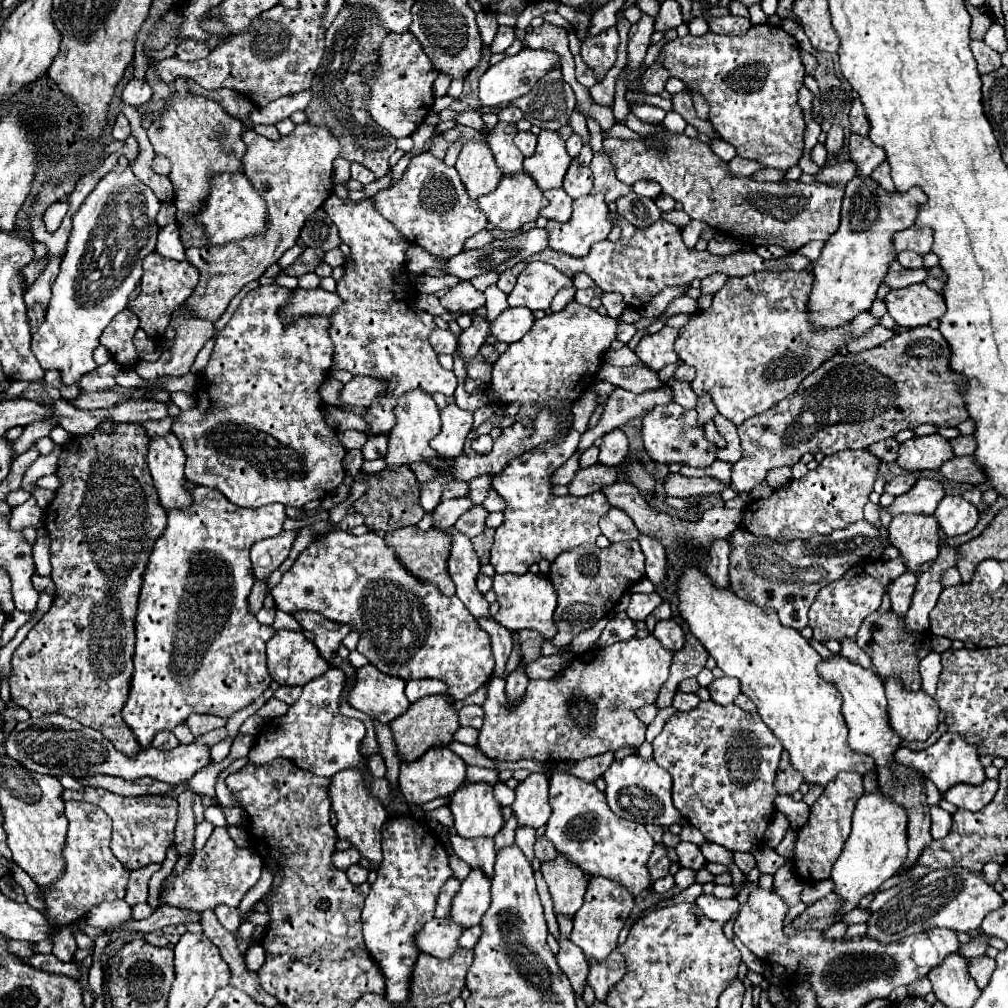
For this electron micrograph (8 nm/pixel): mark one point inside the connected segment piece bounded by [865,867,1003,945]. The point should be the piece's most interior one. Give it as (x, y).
(956, 898)

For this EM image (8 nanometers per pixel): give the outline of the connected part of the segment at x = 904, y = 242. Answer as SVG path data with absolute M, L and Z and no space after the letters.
M915 225L905 229L905 231L899 231L895 233L893 237L893 245L895 245L895 251L915 251L915 253L929 253L931 251L931 245L933 245L933 231L931 229L917 229Z

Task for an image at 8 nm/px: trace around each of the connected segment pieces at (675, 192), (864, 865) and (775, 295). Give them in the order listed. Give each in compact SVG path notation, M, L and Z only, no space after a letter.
M667 133L667 151L661 153L663 145L657 145L657 149L647 149L643 141L623 141L623 139L603 139L603 149L611 155L613 163L617 165L617 177L621 177L623 183L633 185L641 179L653 179L663 187L663 193L671 195L675 201L683 203L683 211L697 221L705 221L717 231L727 233L729 237L737 241L745 241L747 235L751 235L751 245L779 245L787 251L797 251L809 241L827 241L839 227L839 211L843 201L843 187L833 185L805 185L801 181L789 181L789 183L759 183L753 177L735 177L727 169L727 161L717 157L713 149L699 141L691 139L687 135L675 135Z
M879 791L863 793L853 813L853 829L841 857L833 865L835 893L845 897L843 913L855 909L863 895L875 893L883 881L893 877L907 857L907 811Z
M763 271L745 277L733 277L713 297L713 305L709 307L709 311L697 311L687 327L679 331L681 335L675 341L675 351L683 353L683 359L687 359L689 365L697 367L697 377L691 383L693 391L697 395L709 391L717 405L717 411L731 423L741 425L745 419L765 413L781 399L793 395L801 381L809 373L819 369L821 363L837 355L839 349L845 349L851 339L861 337L861 333L869 331L873 325L879 325L879 319L865 311L853 317L849 325L841 325L841 329L825 329L825 333L813 333L813 325L809 325L809 317L805 317L805 305L809 303L811 285L811 271Z

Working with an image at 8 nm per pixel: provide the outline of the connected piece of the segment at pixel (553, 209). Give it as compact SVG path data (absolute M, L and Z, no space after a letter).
M547 189L545 197L549 199L549 205L545 209L541 209L541 213L539 213L541 217L555 219L555 221L561 221L561 223L571 219L573 199L563 189Z

